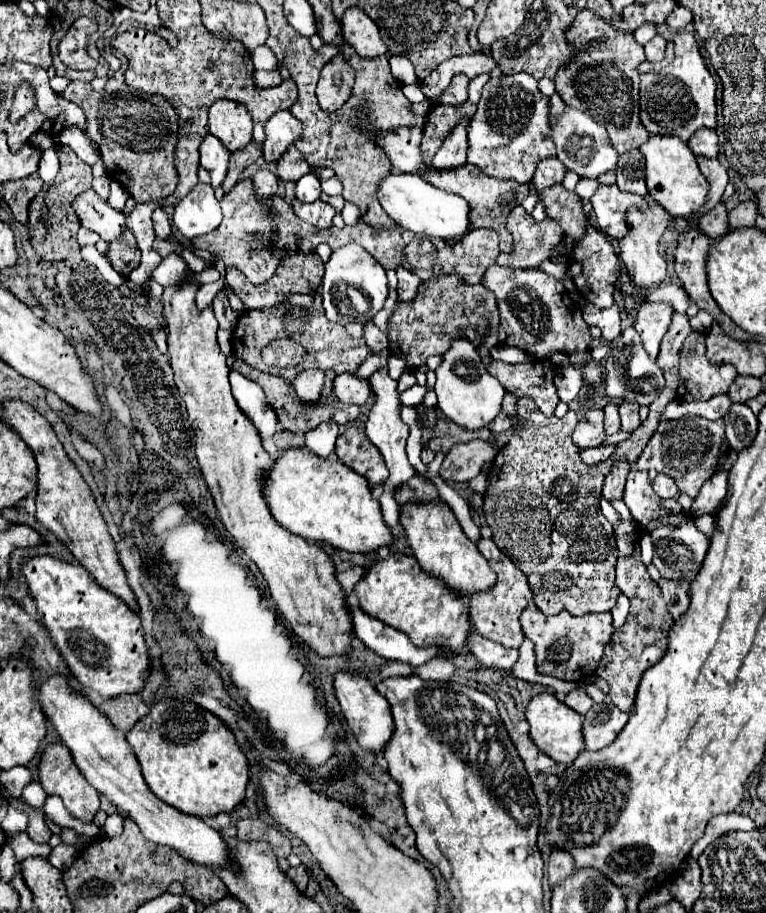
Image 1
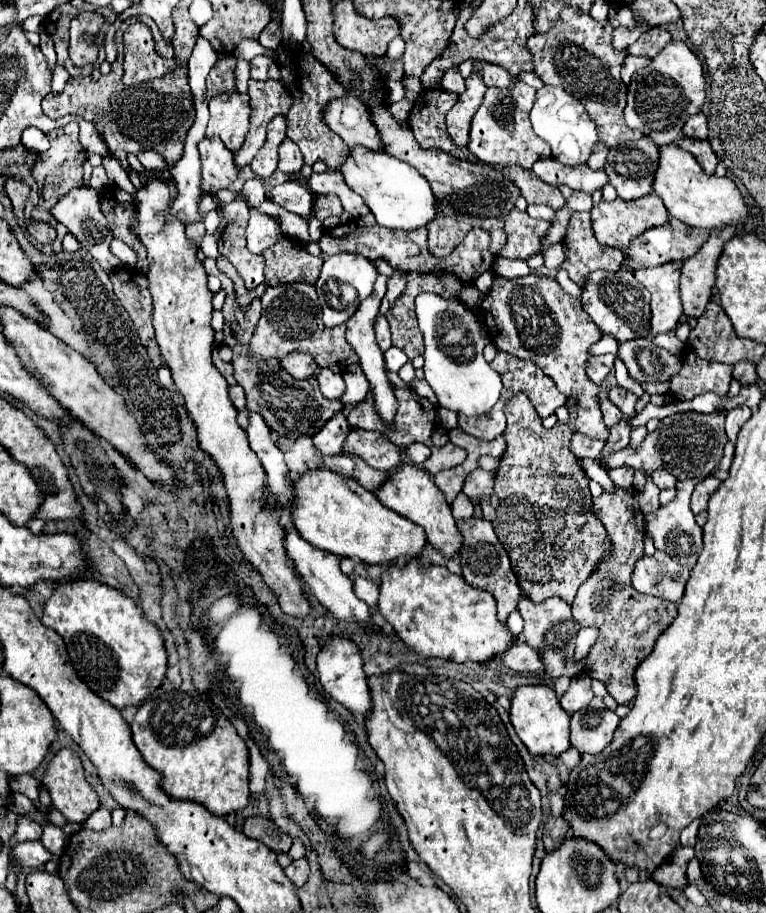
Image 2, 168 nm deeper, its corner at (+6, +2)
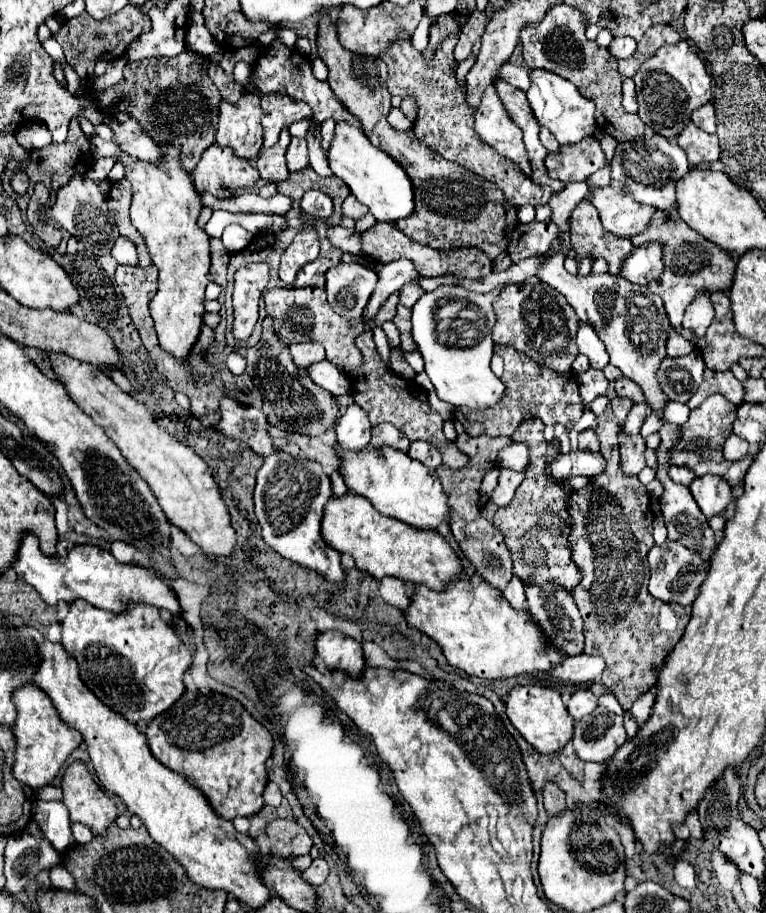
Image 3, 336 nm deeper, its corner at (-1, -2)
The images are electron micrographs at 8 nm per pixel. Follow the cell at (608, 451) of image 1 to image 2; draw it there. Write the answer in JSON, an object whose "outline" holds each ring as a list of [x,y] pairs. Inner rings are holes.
{"outline":[[[574,432],[572,440],[570,440],[570,450],[578,458],[596,458],[602,452],[602,444],[604,444],[602,440],[594,440],[594,438],[588,438],[588,436],[580,434],[580,432]]]}

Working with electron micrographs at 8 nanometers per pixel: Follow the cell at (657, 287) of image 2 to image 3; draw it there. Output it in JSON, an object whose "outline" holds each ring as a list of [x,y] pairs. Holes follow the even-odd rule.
{"outline":[[[675,208],[657,212],[651,228],[647,228],[647,232],[643,232],[643,236],[635,236],[635,240],[631,240],[631,242],[633,242],[633,246],[637,246],[637,244],[645,244],[645,240],[659,240],[659,242],[667,244],[665,270],[657,280],[649,282],[649,288],[651,288],[651,292],[655,292],[663,298],[665,312],[671,320],[671,326],[675,326],[675,328],[681,326],[683,312],[685,312],[687,304],[691,304],[691,300],[695,298],[697,292],[703,292],[703,290],[715,292],[715,290],[729,288],[729,284],[733,280],[733,272],[735,272],[733,260],[719,246],[711,244],[709,240],[699,236],[693,228],[689,228],[683,220],[679,220],[679,214],[675,212]]]}

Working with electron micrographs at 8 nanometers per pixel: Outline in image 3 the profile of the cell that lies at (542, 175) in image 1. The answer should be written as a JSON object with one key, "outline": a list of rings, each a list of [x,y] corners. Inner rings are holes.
{"outline":[[[591,136],[591,140],[583,140],[579,148],[561,148],[557,154],[549,154],[545,158],[545,166],[551,178],[569,182],[585,182],[597,170],[609,166],[599,140]]]}

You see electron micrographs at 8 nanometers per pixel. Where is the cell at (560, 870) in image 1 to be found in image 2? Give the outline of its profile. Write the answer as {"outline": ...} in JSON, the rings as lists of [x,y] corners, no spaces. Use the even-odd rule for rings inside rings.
{"outline":[[[550,814],[544,822],[544,846],[546,846],[546,850],[556,848],[556,844],[560,844],[564,840],[566,830],[568,830],[568,824],[564,822],[564,818]]]}

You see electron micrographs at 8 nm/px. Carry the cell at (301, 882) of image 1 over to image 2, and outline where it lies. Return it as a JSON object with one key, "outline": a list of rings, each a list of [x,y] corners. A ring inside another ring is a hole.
{"outline":[[[300,858],[300,860],[294,860],[288,868],[284,868],[284,872],[286,872],[286,876],[290,878],[290,882],[292,882],[296,888],[300,888],[300,886],[304,886],[306,880],[308,880],[310,864],[308,864],[306,858]]]}

